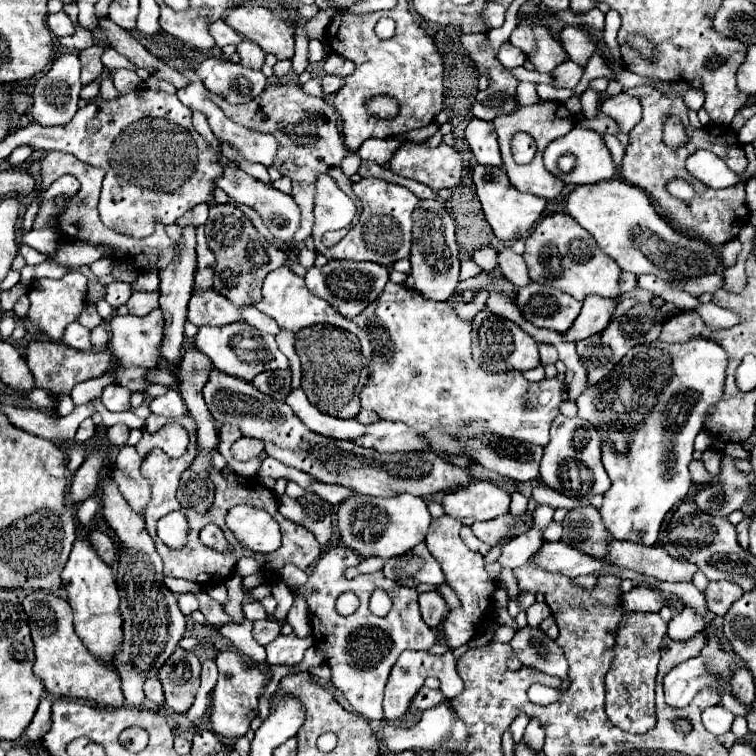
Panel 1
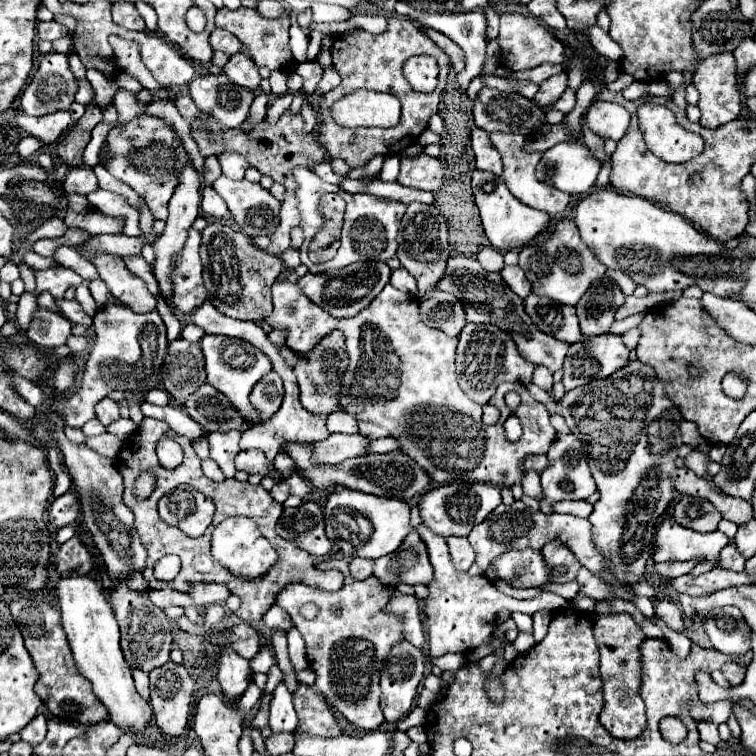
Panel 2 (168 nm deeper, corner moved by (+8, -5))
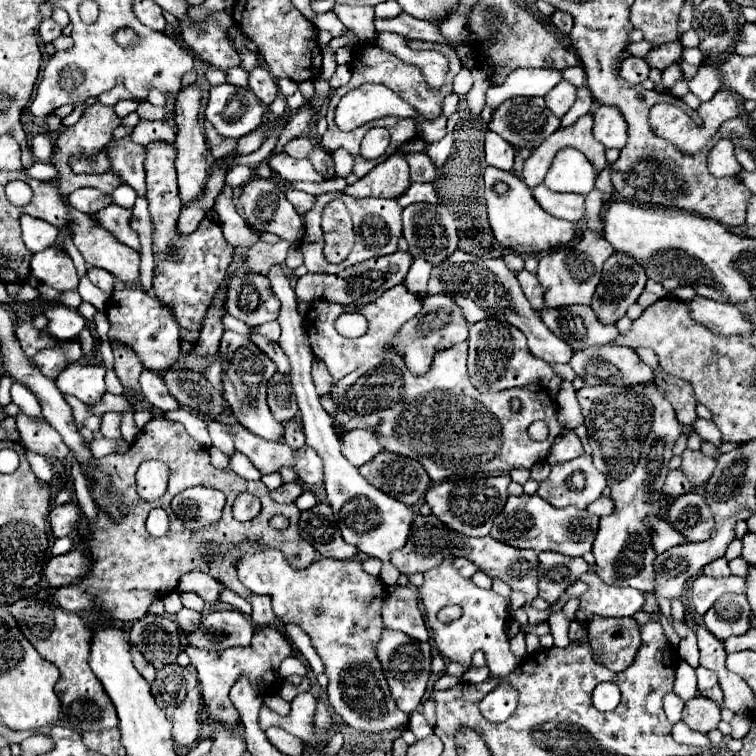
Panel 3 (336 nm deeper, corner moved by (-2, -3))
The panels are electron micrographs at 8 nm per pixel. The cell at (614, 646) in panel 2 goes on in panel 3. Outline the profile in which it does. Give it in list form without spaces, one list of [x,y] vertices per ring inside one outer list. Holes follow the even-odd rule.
[[[591,618],[587,622],[589,642],[601,664],[611,672],[629,668],[641,646],[641,632],[635,618]]]

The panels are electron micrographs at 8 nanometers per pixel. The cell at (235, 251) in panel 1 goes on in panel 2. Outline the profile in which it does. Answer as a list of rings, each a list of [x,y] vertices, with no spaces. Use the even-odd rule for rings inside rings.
[[[211,222],[203,230],[201,260],[207,300],[221,314],[237,320],[263,320],[273,312],[271,286],[283,266],[279,256],[271,256],[265,250],[253,246],[253,242],[245,234],[235,232],[231,226]]]

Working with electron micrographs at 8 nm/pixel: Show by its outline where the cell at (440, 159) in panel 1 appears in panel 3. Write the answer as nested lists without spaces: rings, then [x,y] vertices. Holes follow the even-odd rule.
[[[409,152],[407,164],[411,170],[411,182],[435,182],[439,178],[439,168],[423,152]]]

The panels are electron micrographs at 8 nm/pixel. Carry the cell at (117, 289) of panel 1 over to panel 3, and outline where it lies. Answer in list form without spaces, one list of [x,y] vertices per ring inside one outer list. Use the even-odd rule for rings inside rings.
[[[91,268],[91,270],[87,272],[87,276],[89,276],[89,280],[91,280],[97,288],[101,288],[103,292],[107,292],[107,294],[113,292],[113,288],[115,288],[115,278],[113,278],[113,274],[109,274],[107,270]]]

